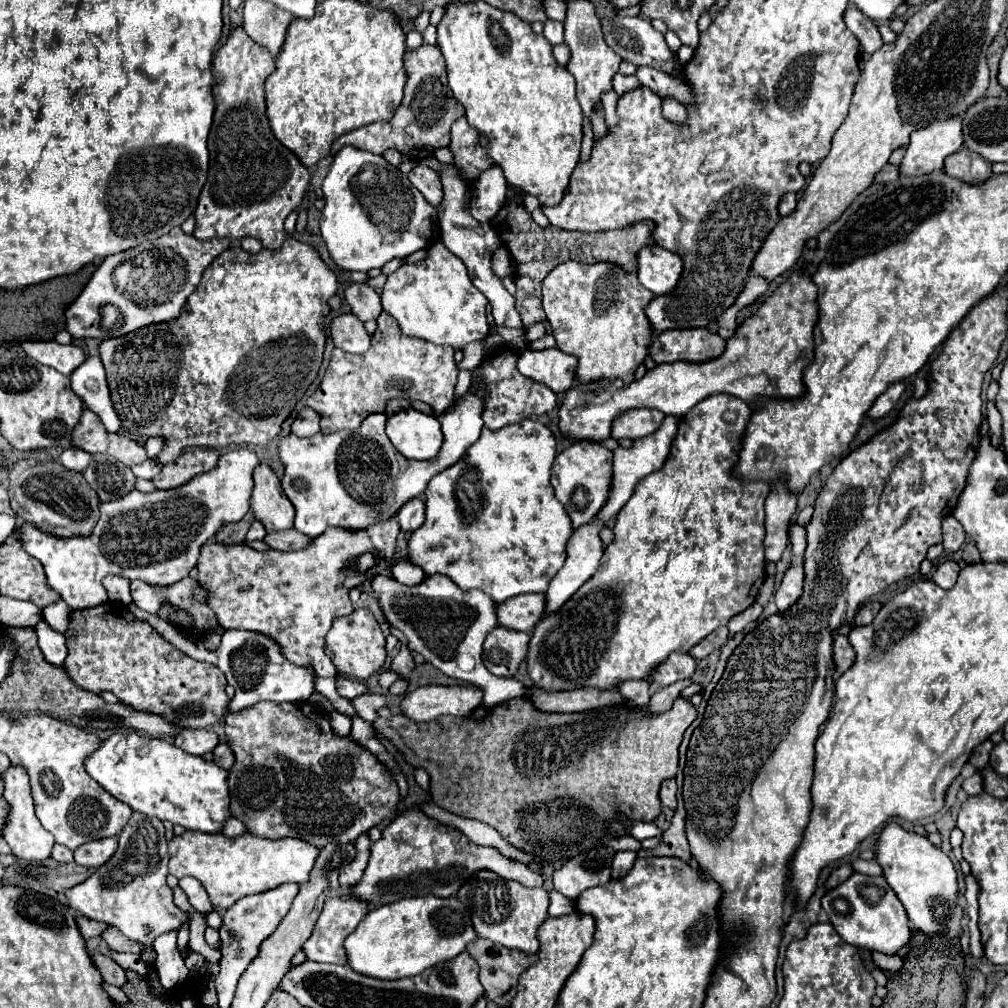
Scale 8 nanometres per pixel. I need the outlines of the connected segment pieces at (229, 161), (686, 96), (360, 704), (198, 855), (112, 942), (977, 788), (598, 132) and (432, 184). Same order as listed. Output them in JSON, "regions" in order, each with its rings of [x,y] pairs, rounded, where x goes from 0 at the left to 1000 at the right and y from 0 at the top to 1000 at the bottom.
{"regions":[[[[233,27],[223,45],[209,61],[213,84],[211,126],[207,132],[207,172],[193,207],[191,235],[205,237],[241,237],[253,235],[261,247],[275,249],[283,239],[279,221],[301,199],[309,174],[305,166],[271,136],[263,114],[263,78],[273,70],[273,59],[243,35],[241,27]]],[[[634,66],[632,78],[636,80],[636,84],[646,86],[656,98],[666,96],[666,98],[676,100],[676,104],[680,104],[680,106],[686,106],[686,102],[689,102],[688,92],[684,90],[684,84],[680,82],[680,78],[666,76],[666,74],[652,70],[648,66]]],[[[360,688],[348,695],[354,709],[366,717],[368,717],[368,713],[374,711],[374,703],[382,701],[382,697],[384,697],[382,689],[376,689],[376,688]]],[[[184,824],[182,828],[174,828],[168,834],[168,866],[174,868],[176,872],[189,868],[193,872],[199,874],[199,878],[203,880],[211,900],[215,904],[223,904],[227,902],[235,892],[245,890],[245,888],[253,888],[253,886],[261,886],[267,882],[273,882],[275,878],[281,876],[303,876],[307,872],[307,866],[313,858],[313,852],[316,848],[316,842],[299,834],[299,832],[261,832],[255,830],[251,826],[239,828],[239,830],[223,830],[219,826],[207,828],[207,826],[195,826],[195,824]]],[[[106,920],[102,926],[102,932],[112,943],[128,943],[128,945],[140,947],[140,943],[144,941],[140,939],[140,936],[132,936],[130,932],[124,932],[124,928],[120,928],[120,924],[116,924],[114,920]]],[[[967,767],[965,771],[955,775],[955,783],[959,785],[959,789],[969,789],[975,785],[975,771],[971,767]]],[[[597,104],[592,105],[590,108],[590,111],[587,115],[587,126],[588,131],[590,132],[589,138],[592,138],[592,136],[597,136],[602,130],[599,117],[599,107]]],[[[414,162],[410,166],[410,170],[406,172],[406,180],[422,193],[422,197],[426,197],[428,203],[434,205],[438,201],[438,197],[439,197],[438,180],[436,180],[436,174],[428,166]]]]}

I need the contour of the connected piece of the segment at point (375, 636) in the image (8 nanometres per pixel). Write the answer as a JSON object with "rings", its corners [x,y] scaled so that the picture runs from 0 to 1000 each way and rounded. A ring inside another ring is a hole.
{"rings":[[[352,604],[348,610],[340,610],[330,616],[330,622],[322,634],[322,648],[330,656],[334,668],[360,676],[382,660],[382,630],[366,604]]]}

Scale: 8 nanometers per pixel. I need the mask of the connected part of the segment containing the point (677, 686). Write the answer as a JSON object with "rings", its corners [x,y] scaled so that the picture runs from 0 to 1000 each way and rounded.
{"rings":[[[674,676],[674,678],[668,678],[664,682],[658,682],[654,684],[650,689],[646,689],[646,697],[642,701],[644,707],[658,707],[666,701],[666,697],[674,691],[674,688],[684,680],[686,676]]]}

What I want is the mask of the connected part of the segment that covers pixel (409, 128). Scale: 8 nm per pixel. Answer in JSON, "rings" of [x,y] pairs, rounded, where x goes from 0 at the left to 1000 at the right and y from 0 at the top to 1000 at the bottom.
{"rings":[[[418,45],[416,49],[404,49],[400,57],[404,82],[402,82],[402,96],[400,102],[394,106],[392,114],[386,120],[366,122],[358,128],[352,128],[344,134],[338,134],[332,140],[332,148],[340,144],[350,144],[374,154],[380,154],[382,148],[394,148],[400,154],[406,154],[412,160],[428,156],[432,148],[445,144],[445,130],[447,124],[461,114],[461,108],[449,92],[445,90],[441,61],[438,49],[434,45]]]}

